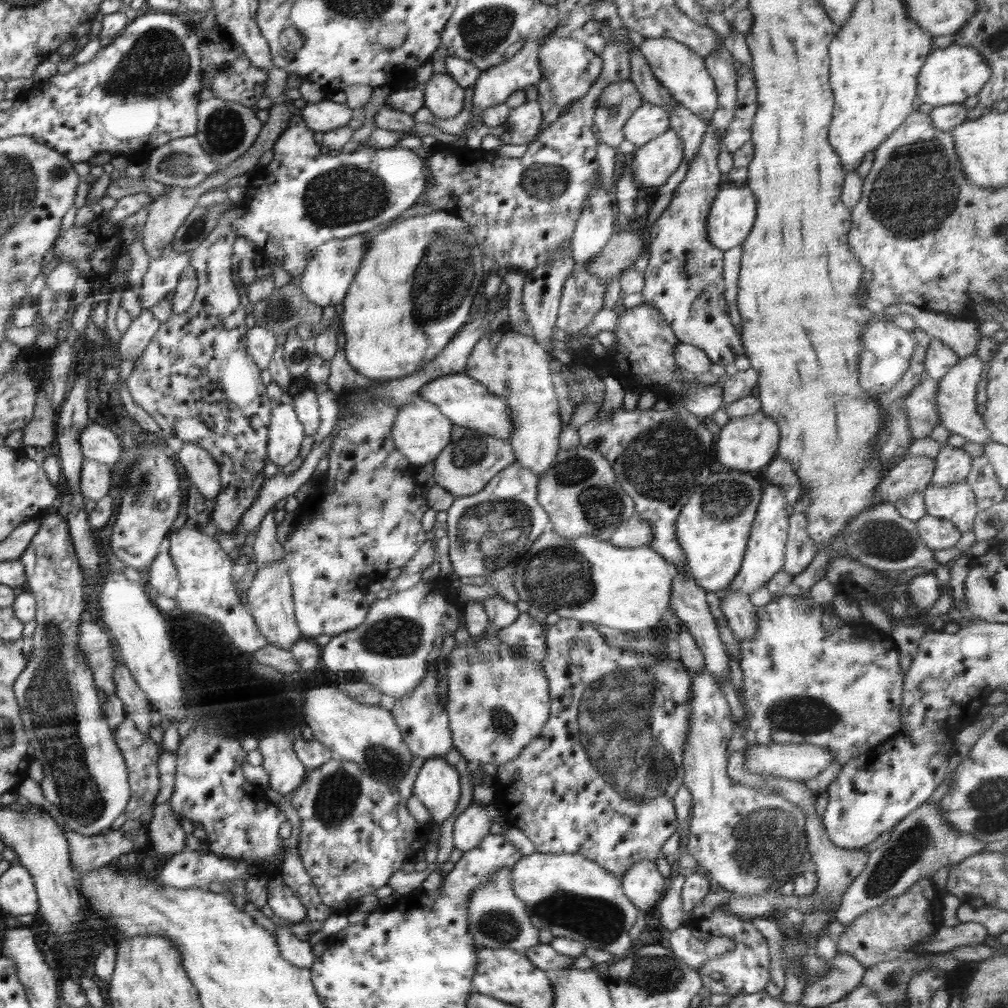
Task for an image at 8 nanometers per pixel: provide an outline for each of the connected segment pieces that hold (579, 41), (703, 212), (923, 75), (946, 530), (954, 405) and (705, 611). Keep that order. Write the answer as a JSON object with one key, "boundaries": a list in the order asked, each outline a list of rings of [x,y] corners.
{"boundaries":[[[[549,36],[539,51],[540,72],[542,78],[537,82],[540,105],[545,125],[554,122],[566,108],[577,99],[582,98],[602,72],[602,58],[588,50],[584,38],[572,36],[558,38]]],[[[712,118],[706,123],[708,128],[696,158],[690,162],[669,206],[647,233],[650,258],[643,273],[644,288],[641,294],[646,304],[662,312],[679,342],[697,346],[704,350],[712,363],[725,367],[734,364],[738,356],[745,354],[745,346],[740,333],[732,325],[724,299],[724,251],[710,243],[706,233],[712,202],[725,184],[717,167],[721,152],[718,134],[714,132]]],[[[954,44],[948,48],[933,50],[926,58],[918,74],[917,93],[924,104],[931,104],[933,107],[963,103],[970,96],[977,96],[990,76],[990,65],[974,48]]],[[[928,514],[916,520],[917,530],[924,545],[934,549],[942,550],[952,548],[960,541],[962,532],[950,522]]],[[[970,355],[960,359],[958,364],[954,364],[947,374],[938,380],[937,404],[939,407],[939,416],[941,417],[941,426],[948,429],[950,433],[965,437],[968,442],[984,444],[992,442],[990,432],[986,428],[983,416],[977,412],[976,394],[978,382],[982,378],[984,370],[984,361],[978,355]]],[[[676,572],[674,580],[672,580],[672,596],[668,602],[668,610],[671,610],[673,615],[678,616],[681,622],[686,624],[688,631],[695,638],[695,642],[702,652],[705,670],[712,675],[712,678],[716,681],[719,680],[718,678],[720,680],[728,678],[731,673],[729,653],[718,634],[718,625],[716,625],[710,605],[706,601],[706,591],[697,585],[691,574]]]]}

